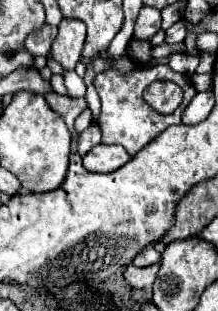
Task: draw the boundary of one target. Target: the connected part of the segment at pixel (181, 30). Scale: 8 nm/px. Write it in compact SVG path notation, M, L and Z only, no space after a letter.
M181 17L173 27L167 29L167 37L165 37L165 43L181 43L187 35L187 19Z

